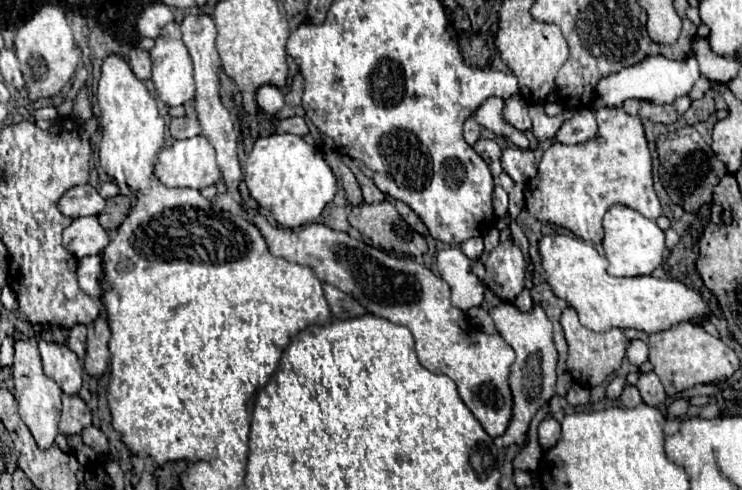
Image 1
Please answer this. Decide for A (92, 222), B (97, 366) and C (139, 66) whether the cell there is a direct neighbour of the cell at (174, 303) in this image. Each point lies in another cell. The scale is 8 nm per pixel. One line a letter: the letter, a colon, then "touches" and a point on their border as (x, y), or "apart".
A: touches (107, 245)
B: touches (109, 339)
C: touches (132, 69)

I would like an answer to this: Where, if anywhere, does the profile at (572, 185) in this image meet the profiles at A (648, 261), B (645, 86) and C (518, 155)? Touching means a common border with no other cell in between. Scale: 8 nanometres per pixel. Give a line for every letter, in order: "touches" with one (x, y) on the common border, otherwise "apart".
A: touches (628, 207)
B: touches (607, 106)
C: touches (535, 175)

